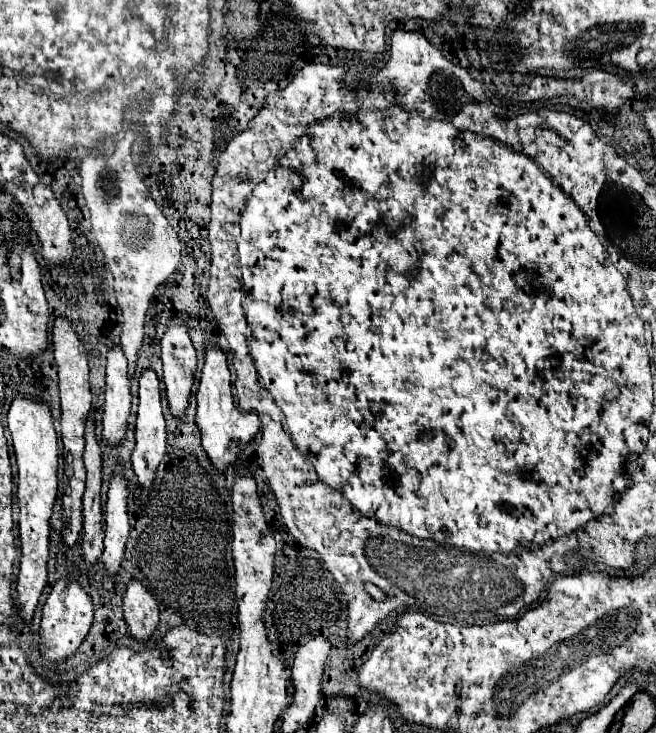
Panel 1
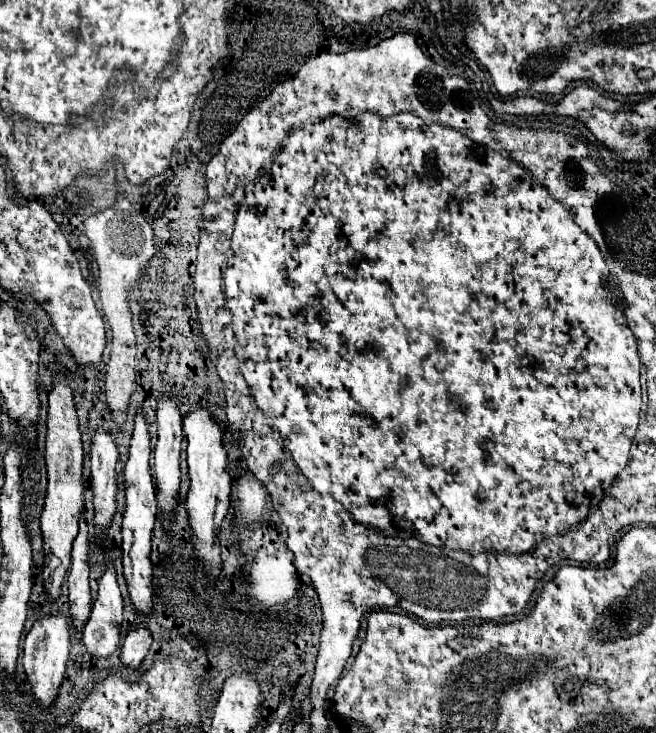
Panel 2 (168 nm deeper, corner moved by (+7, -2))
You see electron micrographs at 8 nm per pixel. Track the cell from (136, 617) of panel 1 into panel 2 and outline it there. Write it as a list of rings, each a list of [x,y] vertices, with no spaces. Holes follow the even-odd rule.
[[[138,626],[132,632],[128,632],[124,638],[124,644],[122,644],[122,652],[120,652],[122,664],[126,668],[138,670],[148,648],[150,648],[150,644],[152,644],[152,634],[148,628]]]

